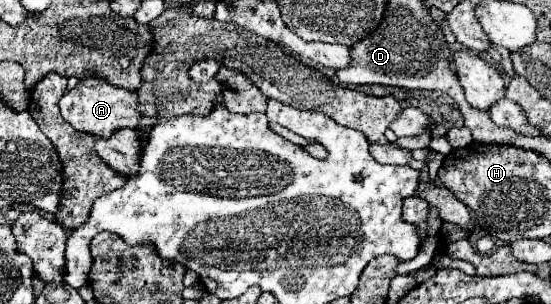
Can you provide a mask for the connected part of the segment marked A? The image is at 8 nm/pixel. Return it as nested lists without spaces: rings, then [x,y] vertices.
[[[97,77],[79,81],[77,87],[73,87],[69,93],[63,95],[59,109],[61,109],[63,119],[69,121],[73,129],[95,133],[103,139],[111,137],[121,127],[135,129],[141,121],[141,113],[137,111],[137,93],[131,93],[127,89],[119,89],[103,79],[97,79]]]

